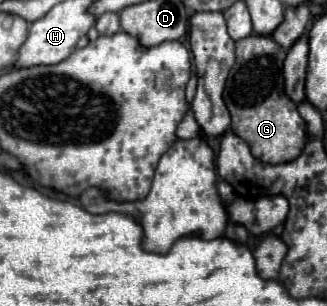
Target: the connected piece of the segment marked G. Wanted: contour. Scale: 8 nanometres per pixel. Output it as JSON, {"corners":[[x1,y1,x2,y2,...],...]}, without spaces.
{"corners":[[252,34,236,42,236,64,230,70,224,102,232,114,232,130,244,138,252,150,252,156,264,164,282,164,290,162,300,156,306,138,306,122,296,110,296,104,284,94,284,76,282,76,282,62,286,58,286,50,272,36,258,36]]}

